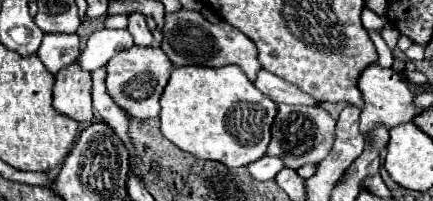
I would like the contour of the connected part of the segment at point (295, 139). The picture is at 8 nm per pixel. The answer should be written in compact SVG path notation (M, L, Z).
M278 106L276 120L272 124L272 140L268 144L268 156L280 156L284 166L296 170L304 164L320 164L332 150L334 144L334 126L336 120L324 108L310 106Z

